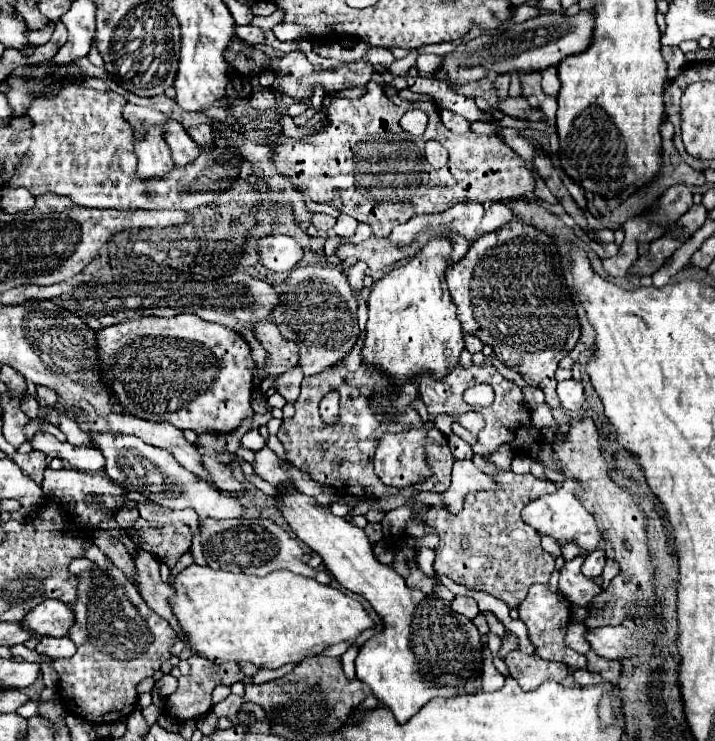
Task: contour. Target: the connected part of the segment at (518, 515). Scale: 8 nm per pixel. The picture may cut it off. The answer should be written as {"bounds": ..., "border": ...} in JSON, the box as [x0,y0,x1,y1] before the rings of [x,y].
{"bounds":[426,470,556,608],"border":[[[498,470],[494,480],[500,482],[502,488],[492,490],[492,492],[470,492],[470,494],[466,494],[462,512],[450,514],[446,508],[434,506],[430,516],[426,516],[426,520],[430,520],[430,524],[434,524],[434,528],[442,536],[442,540],[436,548],[434,572],[444,574],[458,584],[466,584],[472,590],[484,590],[496,598],[502,598],[508,602],[510,608],[514,608],[526,598],[526,592],[533,584],[547,584],[554,568],[556,568],[554,556],[548,554],[546,550],[542,550],[542,546],[540,546],[540,534],[530,524],[522,522],[524,506],[530,504],[532,500],[536,500],[538,496],[554,492],[556,486],[550,480],[540,480],[532,474],[514,474],[514,472],[504,472],[504,470]]]}

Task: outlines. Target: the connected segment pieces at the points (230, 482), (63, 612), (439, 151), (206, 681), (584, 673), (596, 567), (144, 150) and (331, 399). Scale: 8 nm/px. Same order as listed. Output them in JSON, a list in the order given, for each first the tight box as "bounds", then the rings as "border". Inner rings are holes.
[{"bounds":[204,456,246,494],"border":[[[204,456],[204,466],[210,470],[212,478],[214,478],[214,484],[218,490],[226,490],[230,494],[242,494],[246,492],[244,484],[238,482],[234,476],[232,476],[232,470],[224,464],[220,464],[216,458],[212,456]]]},{"bounds":[22,600,74,636],"border":[[[44,600],[26,620],[22,622],[36,636],[66,636],[74,626],[74,610],[70,604],[62,604],[60,600]]]},{"bounds":[426,140,448,168],"border":[[[428,140],[426,142],[426,160],[432,164],[432,168],[442,168],[448,160],[448,152],[442,148],[440,142]]]},{"bounds":[166,654,242,722],"border":[[[192,654],[188,658],[190,664],[190,674],[188,676],[180,676],[178,678],[178,688],[174,694],[170,694],[166,698],[166,712],[176,720],[176,722],[186,722],[186,720],[196,720],[200,716],[206,716],[212,710],[212,690],[218,684],[232,684],[232,682],[240,682],[242,680],[242,672],[236,664],[220,664],[214,666],[212,662],[204,660],[202,656]]]},{"bounds":[572,670,602,686],"border":[[[574,670],[572,676],[574,676],[574,680],[576,680],[580,686],[600,684],[600,682],[602,682],[602,678],[600,678],[596,672],[588,672],[588,670]]]},{"bounds":[582,548,606,578],"border":[[[596,548],[586,556],[586,560],[582,564],[582,574],[588,578],[596,578],[602,574],[604,564],[606,564],[606,552],[602,548]]]},{"bounds":[134,124,174,178],"border":[[[156,124],[150,126],[142,138],[134,134],[134,152],[138,156],[140,178],[164,176],[170,168],[174,168],[174,162],[170,158],[170,148],[164,142],[162,126],[156,126]]]},{"bounds":[320,394,338,424],"border":[[[328,394],[322,398],[320,414],[322,414],[324,422],[328,422],[328,424],[338,420],[338,394]]]}]

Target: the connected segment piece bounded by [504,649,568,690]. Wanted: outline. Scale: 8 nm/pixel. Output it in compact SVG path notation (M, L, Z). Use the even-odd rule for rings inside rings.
M518 649L508 653L504 661L522 690L534 690L546 680L562 682L568 676L568 666L562 662L550 662L536 654L526 655Z

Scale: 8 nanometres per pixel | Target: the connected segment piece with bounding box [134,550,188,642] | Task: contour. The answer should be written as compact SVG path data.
M136 552L134 554L134 562L138 568L138 590L144 598L144 602L148 604L148 608L152 608L158 616L162 616L164 620L168 620L168 624L174 628L174 632L178 634L178 640L188 642L186 632L180 628L180 622L176 620L172 608L170 608L170 598L174 596L174 588L166 582L160 580L160 572L158 572L158 560L148 554L148 552Z

